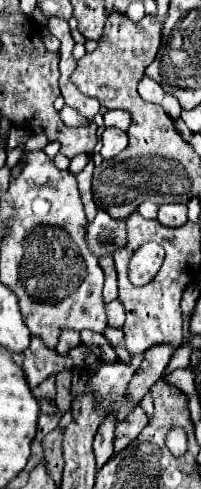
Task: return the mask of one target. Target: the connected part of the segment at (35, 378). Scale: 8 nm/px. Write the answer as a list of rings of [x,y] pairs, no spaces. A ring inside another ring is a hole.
[[[31,336],[31,344],[23,352],[23,356],[23,372],[31,390],[35,390],[45,378],[59,374],[73,364],[69,358],[63,358],[55,350],[45,348],[37,336]]]

